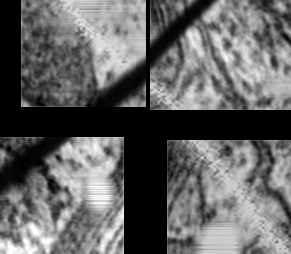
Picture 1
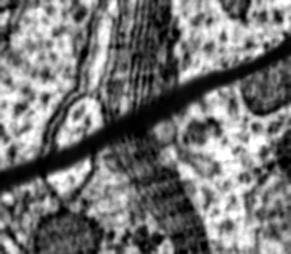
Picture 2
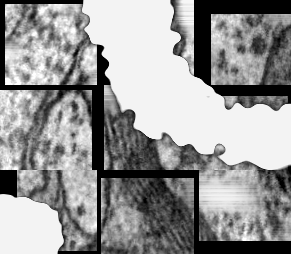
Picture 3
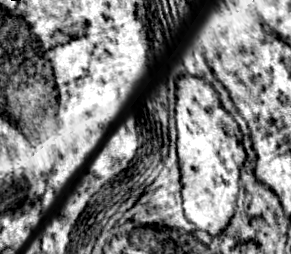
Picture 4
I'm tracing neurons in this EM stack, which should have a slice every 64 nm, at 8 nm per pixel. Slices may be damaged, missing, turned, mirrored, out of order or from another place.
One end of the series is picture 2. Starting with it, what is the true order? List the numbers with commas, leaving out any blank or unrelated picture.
2, 3, 4, 1

